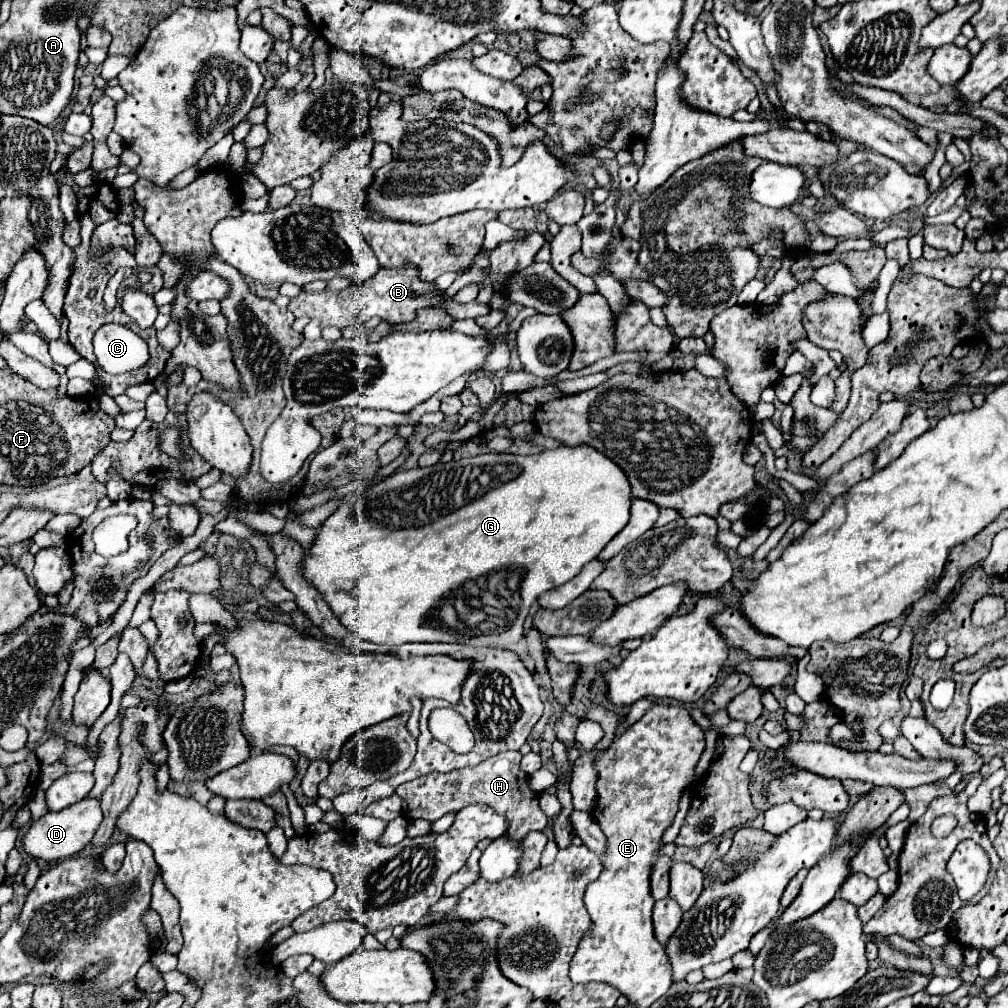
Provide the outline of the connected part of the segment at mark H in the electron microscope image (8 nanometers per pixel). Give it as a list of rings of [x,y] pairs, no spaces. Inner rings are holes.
[[[501,752],[493,758],[487,758],[475,768],[463,768],[453,772],[431,772],[419,776],[411,782],[397,786],[397,796],[403,800],[403,816],[409,820],[423,818],[435,822],[449,812],[459,812],[469,804],[483,802],[507,820],[507,838],[525,838],[533,830],[543,830],[547,826],[547,816],[539,806],[539,796],[529,788],[529,776],[519,770],[521,752]],[[425,812],[425,814],[423,814]]]

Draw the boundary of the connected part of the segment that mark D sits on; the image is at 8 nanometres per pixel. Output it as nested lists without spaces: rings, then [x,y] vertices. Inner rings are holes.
[[[87,796],[81,802],[77,802],[69,808],[63,808],[61,812],[47,812],[37,822],[33,822],[27,830],[27,834],[23,836],[23,846],[29,856],[35,856],[45,862],[59,862],[59,860],[65,860],[73,854],[81,852],[93,840],[101,820],[103,820],[103,812],[101,812],[99,798]]]

